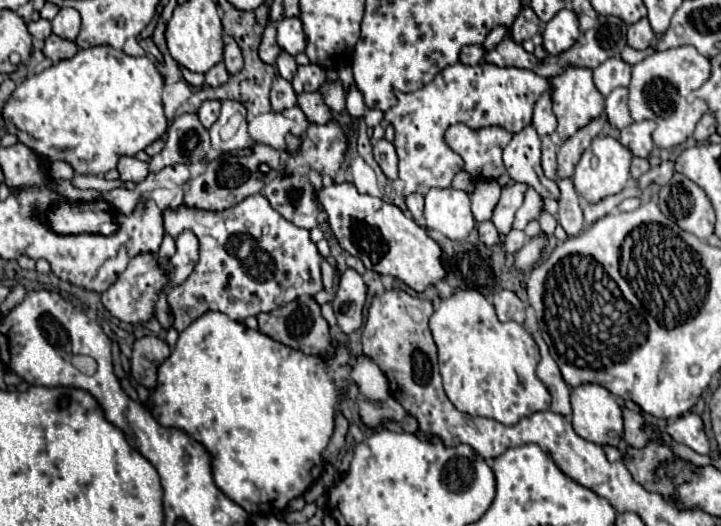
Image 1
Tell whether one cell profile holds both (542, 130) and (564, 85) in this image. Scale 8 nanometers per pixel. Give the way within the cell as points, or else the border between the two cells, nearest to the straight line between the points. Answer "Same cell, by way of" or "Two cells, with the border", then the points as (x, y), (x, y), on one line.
Two cells, with the border (551, 87), (553, 101), (552, 109), (557, 119), (557, 129), (555, 136)

